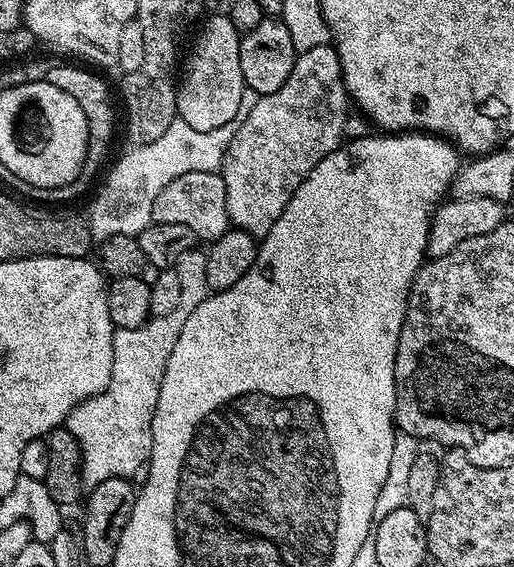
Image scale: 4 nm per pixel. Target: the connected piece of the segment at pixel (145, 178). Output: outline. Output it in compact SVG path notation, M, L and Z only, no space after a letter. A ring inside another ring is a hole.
M176 117L171 128L167 128L159 140L129 148L133 150L127 151L113 167L108 167L109 175L107 170L105 183L98 188L89 206L87 223L94 243L103 243L115 236L136 238L148 226L152 226L155 196L159 196L159 192L163 192L171 180L179 180L179 176L187 176L187 172L220 171L233 131L234 127L227 125L211 132L199 132Z

